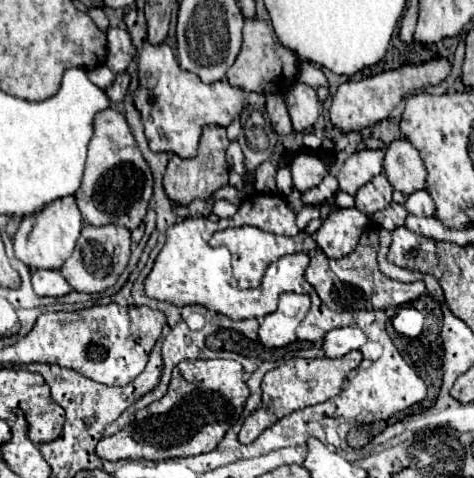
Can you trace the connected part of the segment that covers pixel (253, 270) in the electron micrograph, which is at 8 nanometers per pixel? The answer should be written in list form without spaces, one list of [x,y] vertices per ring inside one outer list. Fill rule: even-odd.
[[[239,226],[239,228],[227,228],[221,232],[215,232],[213,238],[209,240],[209,246],[211,248],[217,248],[217,246],[229,248],[229,252],[233,256],[233,278],[231,278],[233,286],[255,288],[261,284],[261,278],[263,278],[267,266],[271,264],[271,238],[273,238],[273,252],[277,250],[277,256],[283,256],[283,236],[263,232],[255,226]],[[275,240],[277,240],[277,248],[275,248]]]

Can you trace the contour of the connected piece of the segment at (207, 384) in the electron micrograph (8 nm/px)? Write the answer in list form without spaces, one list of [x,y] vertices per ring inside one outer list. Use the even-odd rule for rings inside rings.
[[[183,360],[173,368],[171,384],[167,394],[137,412],[137,418],[113,436],[101,438],[97,444],[97,456],[103,460],[163,460],[179,456],[195,456],[211,452],[219,446],[223,436],[237,424],[245,402],[249,398],[249,388],[243,380],[243,366],[235,360]]]

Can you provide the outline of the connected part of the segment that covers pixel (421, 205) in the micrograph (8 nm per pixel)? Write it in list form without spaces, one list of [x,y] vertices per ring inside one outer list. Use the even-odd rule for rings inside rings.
[[[419,190],[407,196],[405,208],[409,214],[415,214],[415,216],[433,216],[435,214],[435,202],[427,190]]]

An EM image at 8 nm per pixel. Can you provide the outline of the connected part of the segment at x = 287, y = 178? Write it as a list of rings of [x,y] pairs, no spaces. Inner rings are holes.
[[[279,168],[277,170],[277,190],[281,196],[289,196],[291,190],[293,190],[293,184],[291,184],[291,172],[289,168]]]

